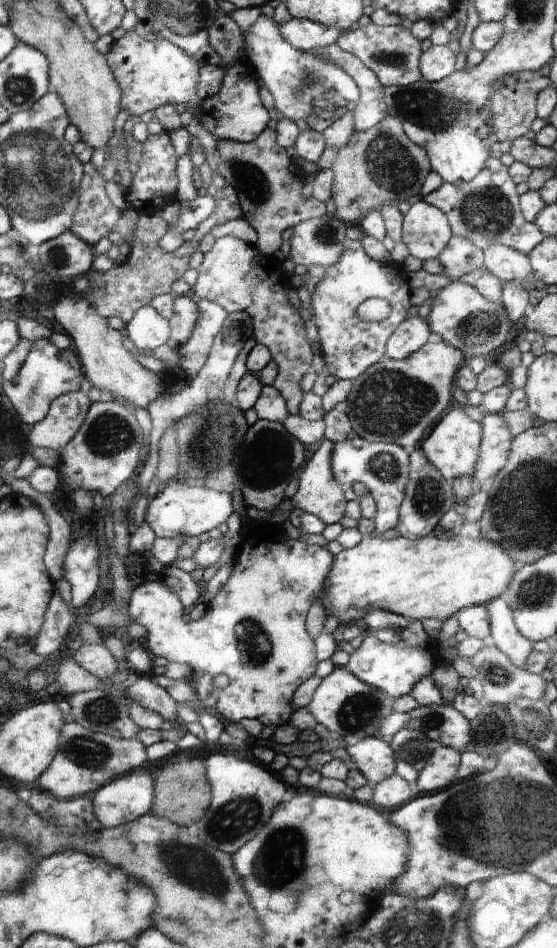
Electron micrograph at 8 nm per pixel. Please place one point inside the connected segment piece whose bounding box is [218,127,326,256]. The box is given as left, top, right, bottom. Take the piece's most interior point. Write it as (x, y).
(257, 169)

